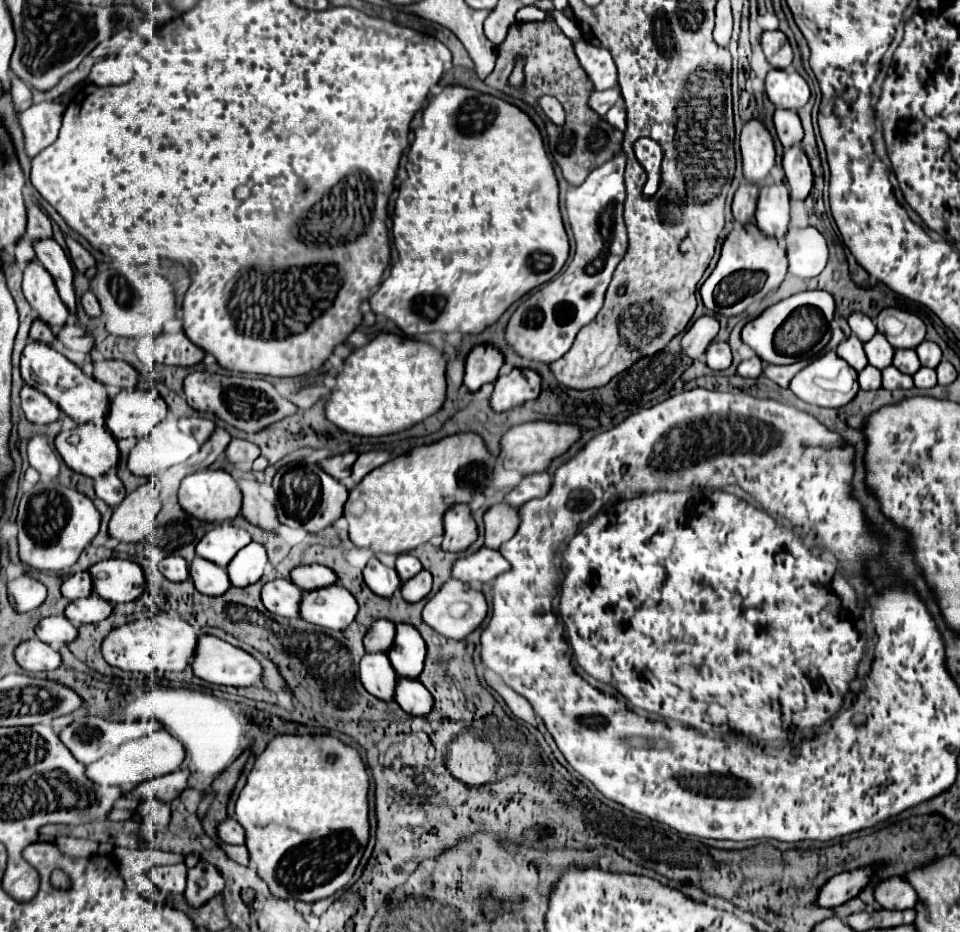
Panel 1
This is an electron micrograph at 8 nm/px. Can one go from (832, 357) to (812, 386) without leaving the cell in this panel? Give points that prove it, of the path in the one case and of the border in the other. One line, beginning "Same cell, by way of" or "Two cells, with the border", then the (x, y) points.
Same cell, by way of (808, 378)

